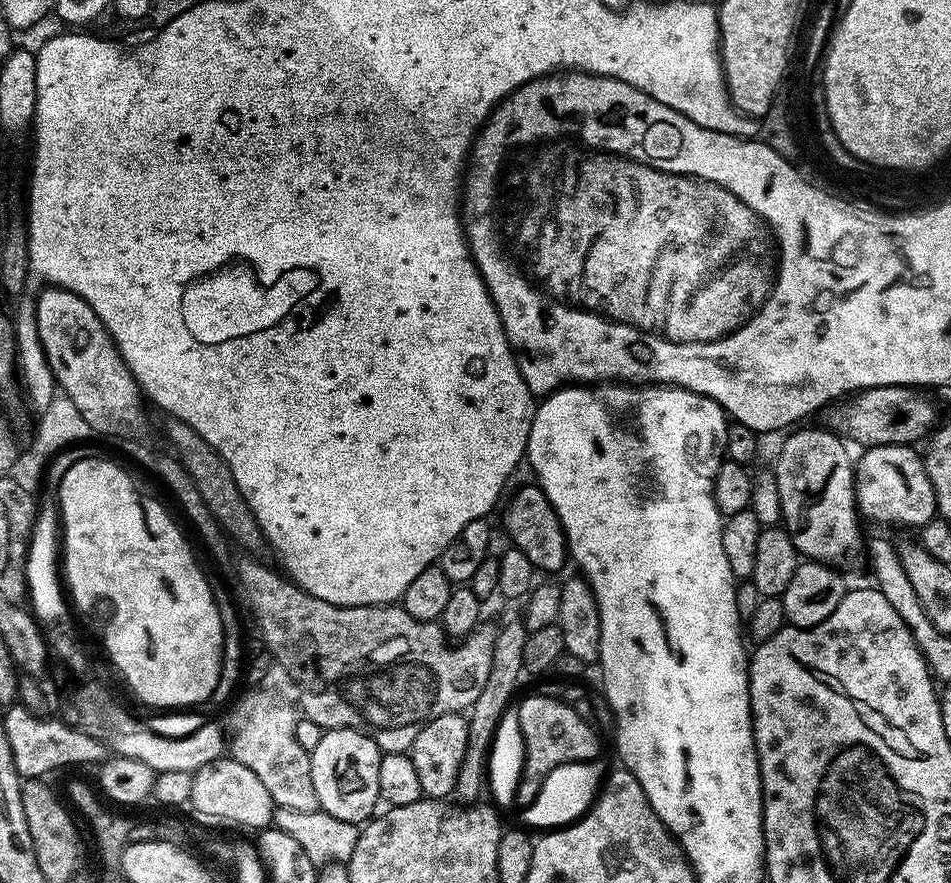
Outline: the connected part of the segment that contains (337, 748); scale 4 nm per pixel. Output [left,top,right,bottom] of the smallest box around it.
[309,728,383,826]

